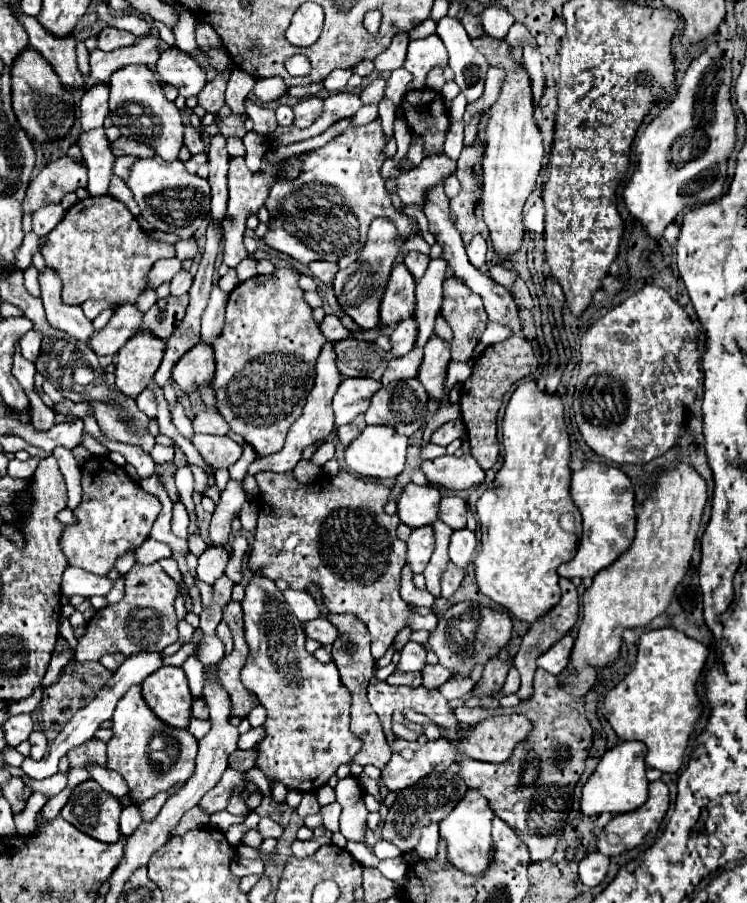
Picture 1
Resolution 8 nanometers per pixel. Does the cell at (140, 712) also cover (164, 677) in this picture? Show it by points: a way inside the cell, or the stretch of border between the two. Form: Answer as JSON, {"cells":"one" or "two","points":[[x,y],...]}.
{"cells":"two","points":[[141,685],[145,702],[148,703],[150,709],[164,723],[167,723],[170,727],[187,729]]}

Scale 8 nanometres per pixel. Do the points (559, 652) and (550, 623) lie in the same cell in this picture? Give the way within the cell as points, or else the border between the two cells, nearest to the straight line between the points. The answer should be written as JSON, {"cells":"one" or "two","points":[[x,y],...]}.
{"cells":"two","points":[[537,668],[537,660],[540,658],[540,655],[548,651],[562,637],[569,634]]}

